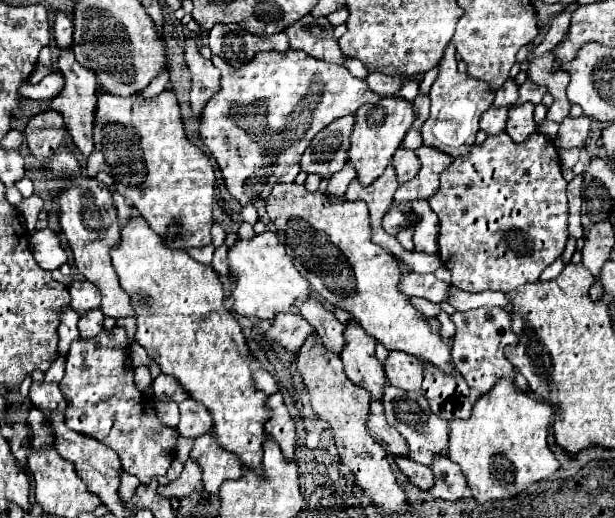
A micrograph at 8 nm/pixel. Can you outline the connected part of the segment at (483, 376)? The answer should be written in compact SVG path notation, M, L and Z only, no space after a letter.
M479 307L477 311L465 311L459 313L455 311L451 315L451 321L457 327L457 333L453 337L453 365L455 369L465 377L467 385L475 389L479 395L487 393L497 377L509 377L513 379L513 365L505 359L503 347L505 345L515 345L517 337L511 331L509 325L509 313L501 307Z

